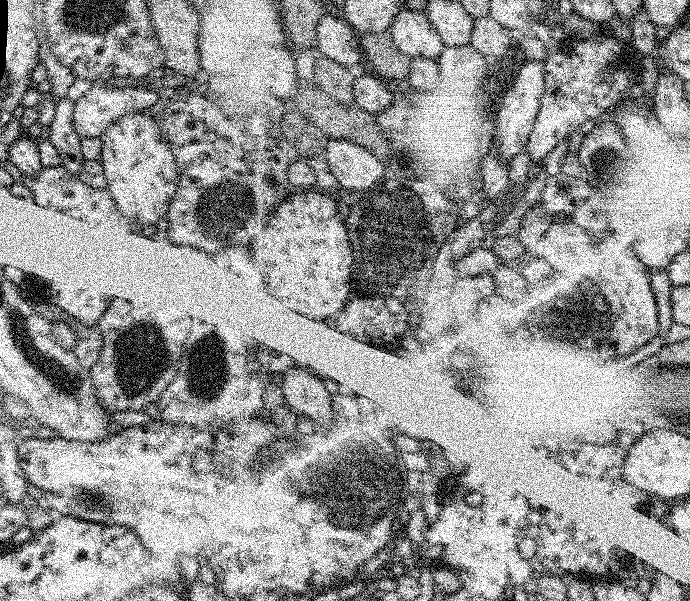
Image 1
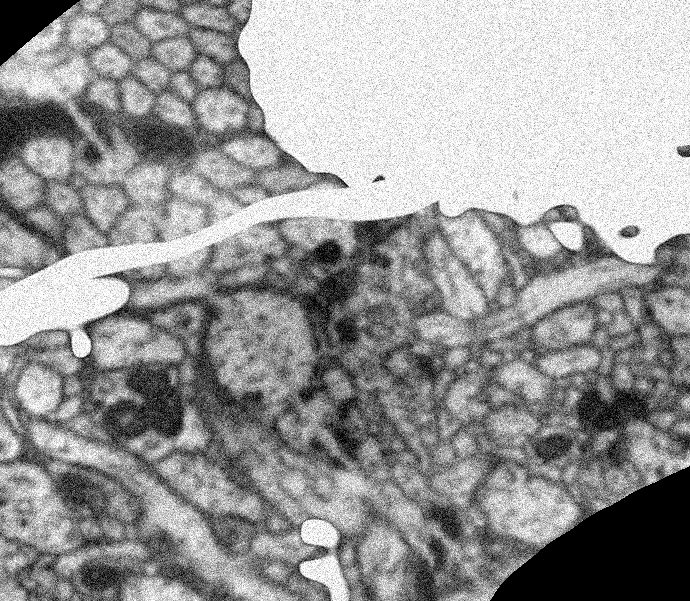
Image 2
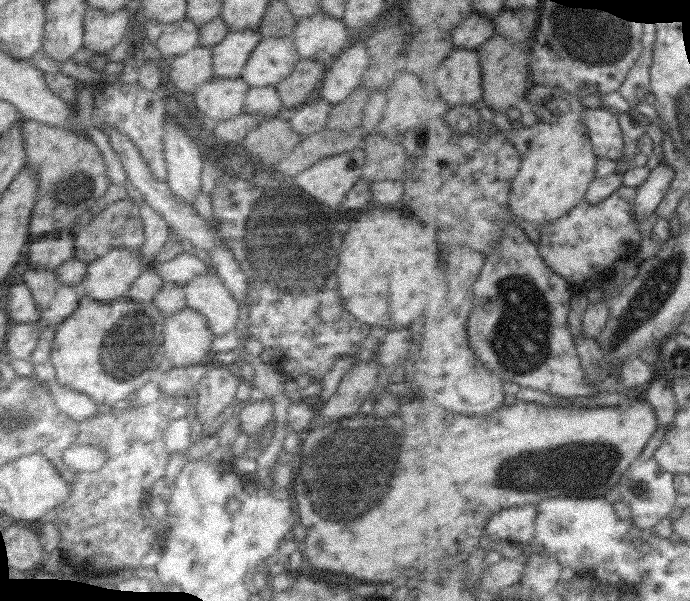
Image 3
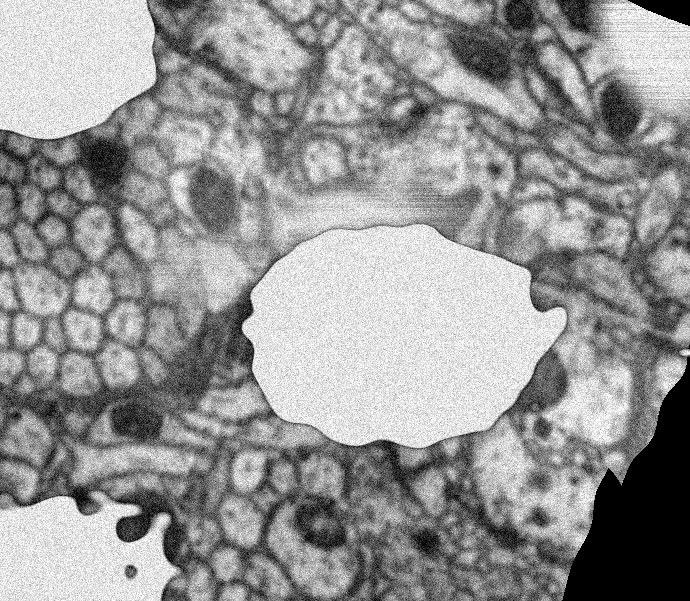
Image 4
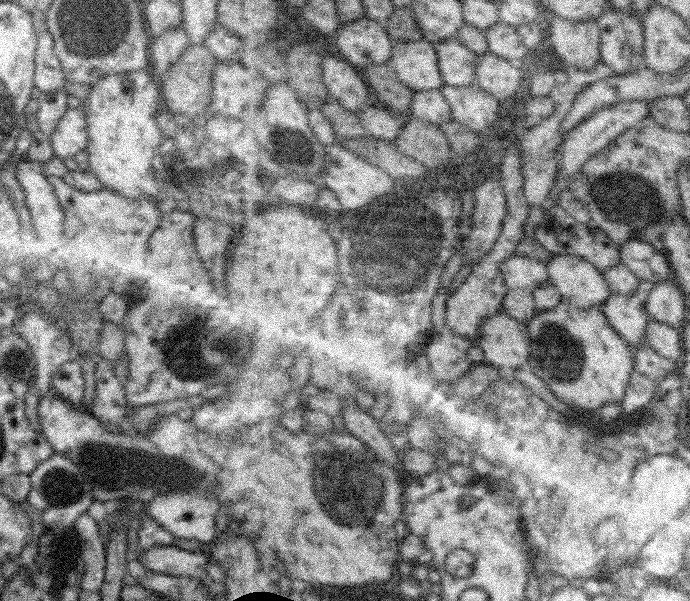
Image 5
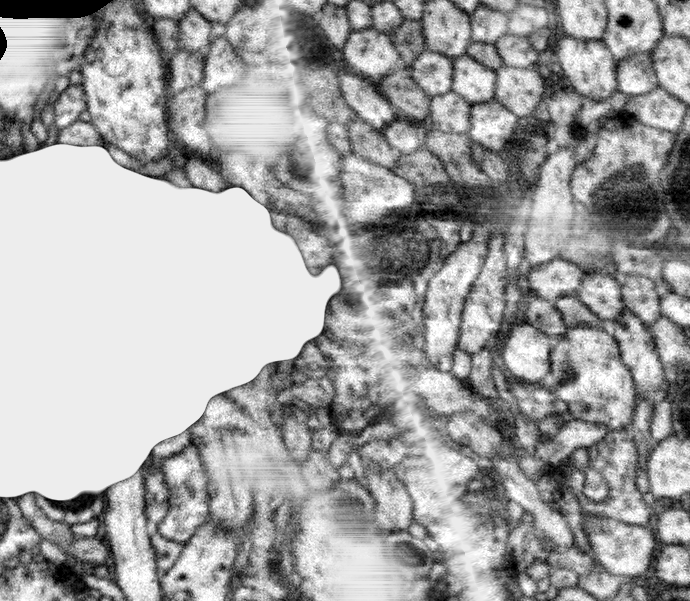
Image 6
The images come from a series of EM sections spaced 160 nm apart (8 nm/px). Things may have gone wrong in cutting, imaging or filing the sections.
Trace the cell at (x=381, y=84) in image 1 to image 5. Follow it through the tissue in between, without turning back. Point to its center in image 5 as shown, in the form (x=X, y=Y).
(x=381, y=125)

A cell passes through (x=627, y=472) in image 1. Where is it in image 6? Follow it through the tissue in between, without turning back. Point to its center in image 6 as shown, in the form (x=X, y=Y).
(x=676, y=467)

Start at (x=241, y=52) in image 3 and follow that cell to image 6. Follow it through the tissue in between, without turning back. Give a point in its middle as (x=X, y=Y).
(x=475, y=82)

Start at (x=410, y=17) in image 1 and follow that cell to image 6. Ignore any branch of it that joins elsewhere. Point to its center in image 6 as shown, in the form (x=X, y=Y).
(x=433, y=70)

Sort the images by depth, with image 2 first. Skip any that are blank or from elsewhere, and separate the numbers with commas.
2, 6, 4, 5, 3, 1

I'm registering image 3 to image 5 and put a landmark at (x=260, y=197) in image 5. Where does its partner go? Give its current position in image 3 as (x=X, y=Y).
(x=421, y=200)

